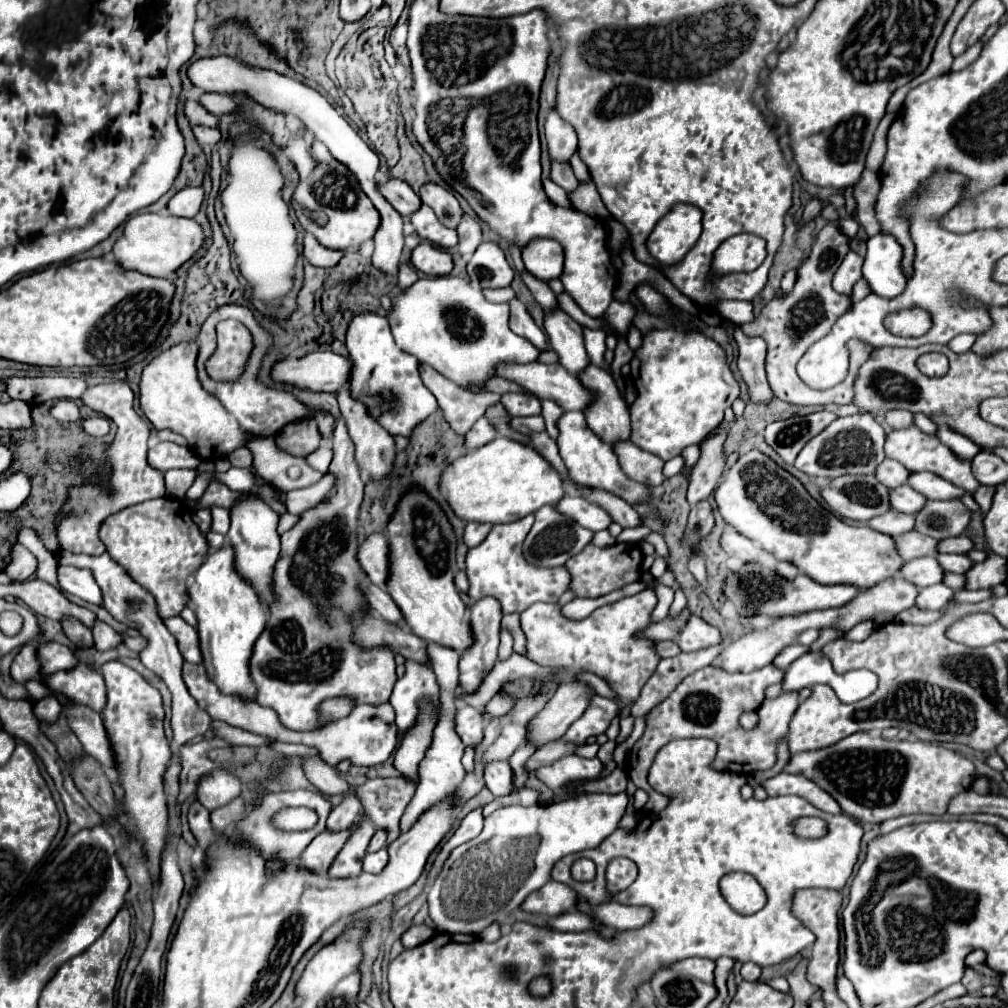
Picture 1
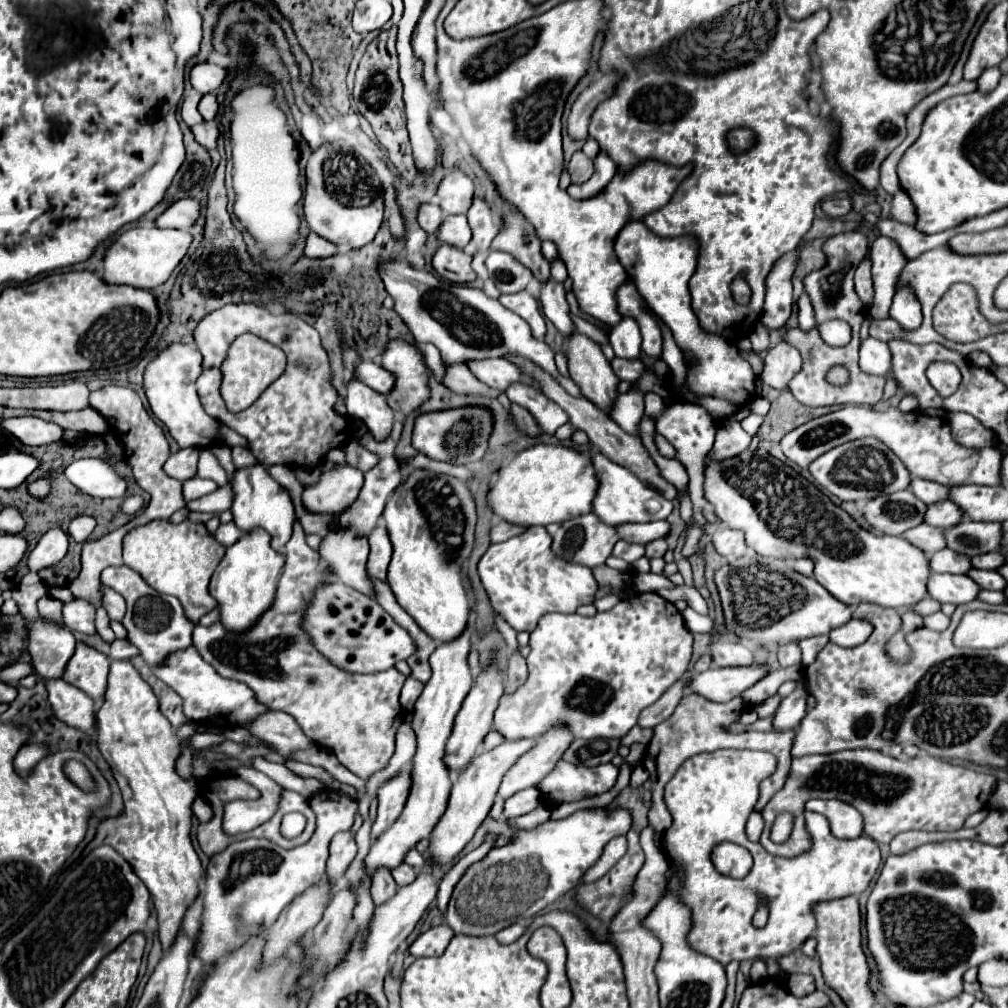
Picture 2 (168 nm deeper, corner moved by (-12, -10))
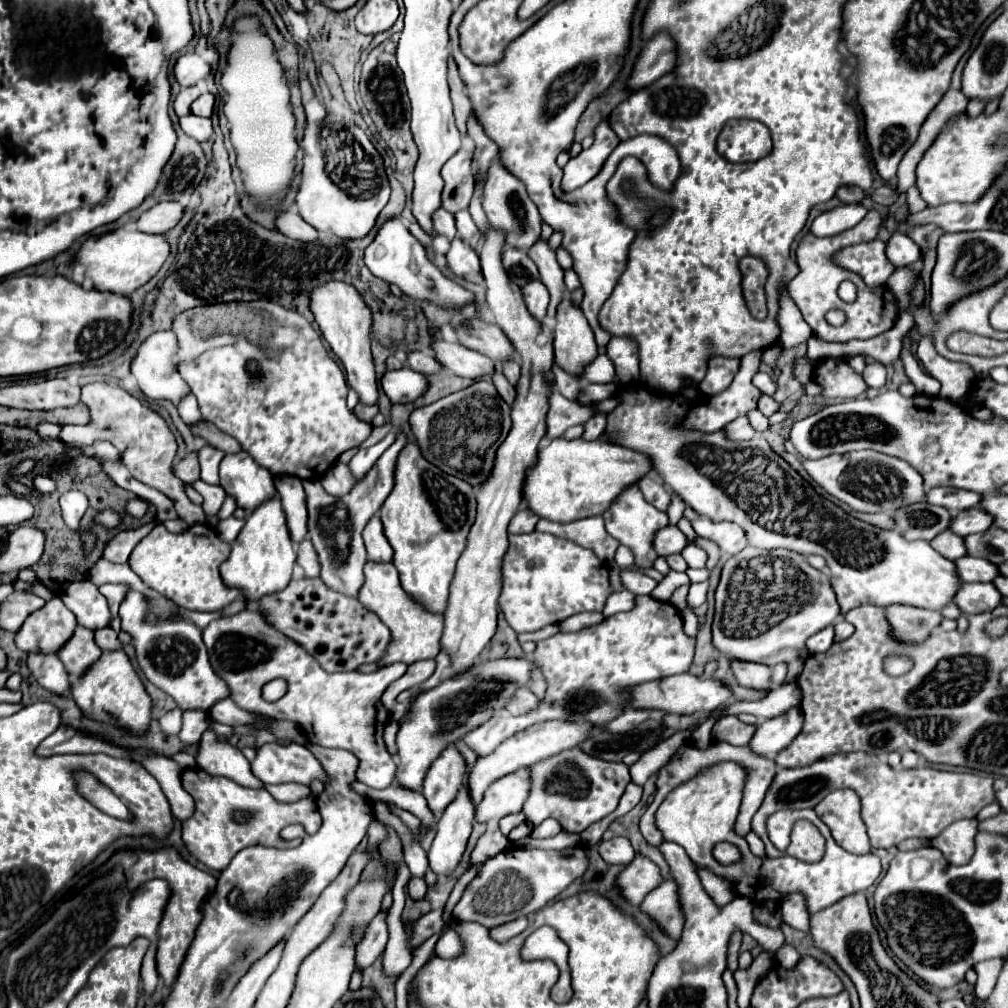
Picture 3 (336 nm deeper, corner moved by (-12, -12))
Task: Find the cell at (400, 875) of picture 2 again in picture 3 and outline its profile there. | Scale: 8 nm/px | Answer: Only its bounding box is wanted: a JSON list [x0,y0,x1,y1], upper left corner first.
[406,876,428,898]

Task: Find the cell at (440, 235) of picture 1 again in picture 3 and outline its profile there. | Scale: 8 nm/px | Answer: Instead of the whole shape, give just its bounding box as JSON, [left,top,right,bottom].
[454,210,480,248]

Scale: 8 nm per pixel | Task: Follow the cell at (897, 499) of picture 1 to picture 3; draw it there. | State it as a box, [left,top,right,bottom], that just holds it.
[948,508,992,536]

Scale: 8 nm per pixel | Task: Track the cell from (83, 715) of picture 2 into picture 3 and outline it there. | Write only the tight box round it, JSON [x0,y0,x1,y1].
[28,654,70,696]

